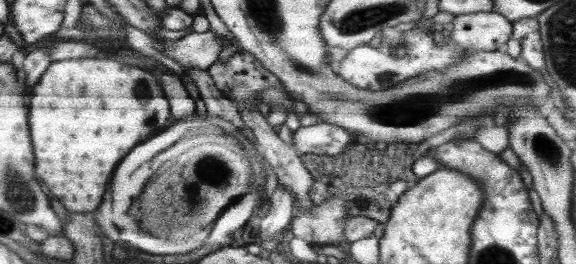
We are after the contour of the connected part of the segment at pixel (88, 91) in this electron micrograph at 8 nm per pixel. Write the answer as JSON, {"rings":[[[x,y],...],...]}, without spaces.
{"rings":[[[81,58],[55,62],[35,88],[31,104],[31,128],[37,156],[39,178],[61,198],[61,202],[75,212],[93,212],[103,204],[109,178],[121,156],[129,154],[133,146],[165,130],[169,120],[169,104],[163,96],[158,76],[139,66],[103,58]]]}

